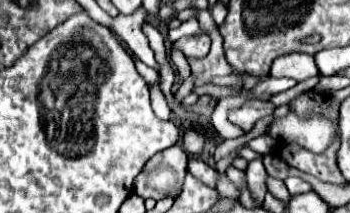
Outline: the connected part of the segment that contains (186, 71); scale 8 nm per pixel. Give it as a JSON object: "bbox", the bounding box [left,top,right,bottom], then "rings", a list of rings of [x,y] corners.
{"bbox":[171,46,191,80],"rings":[[[172,46],[171,61],[175,65],[178,74],[186,80],[191,75],[191,68],[184,54]]]}

